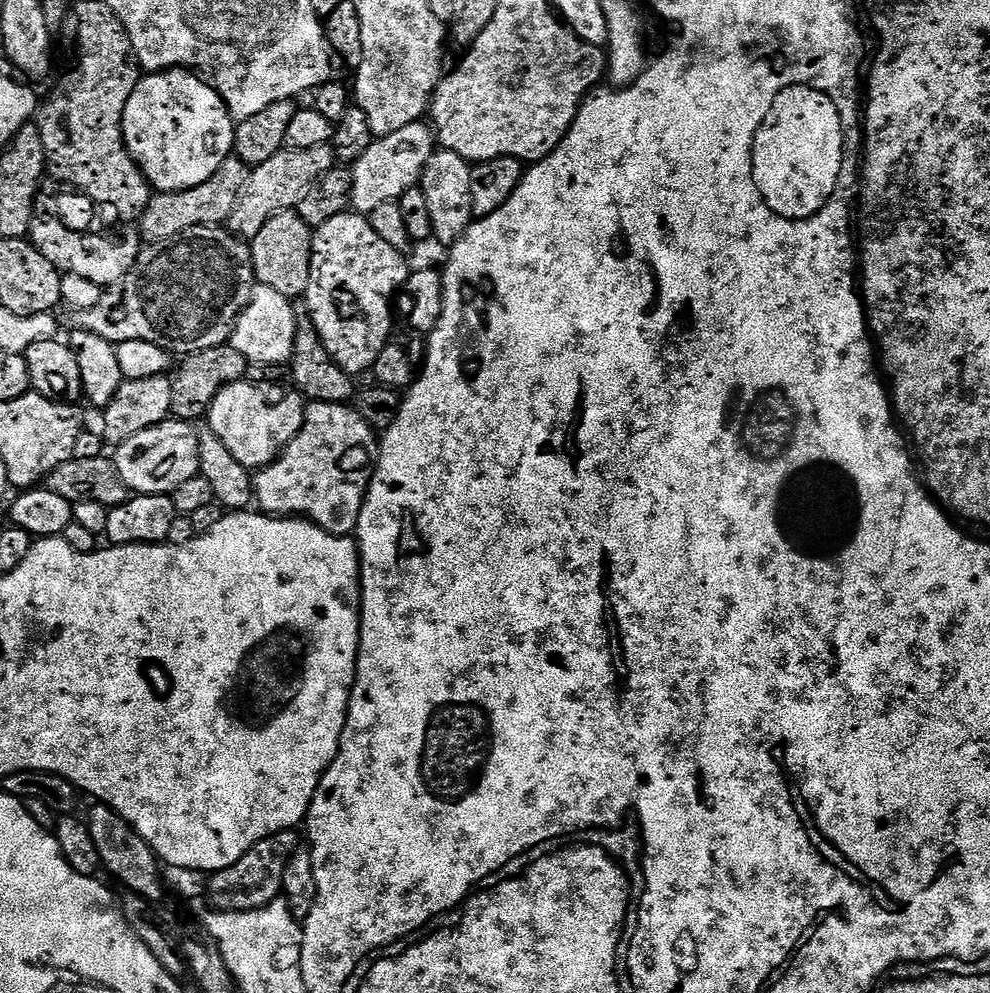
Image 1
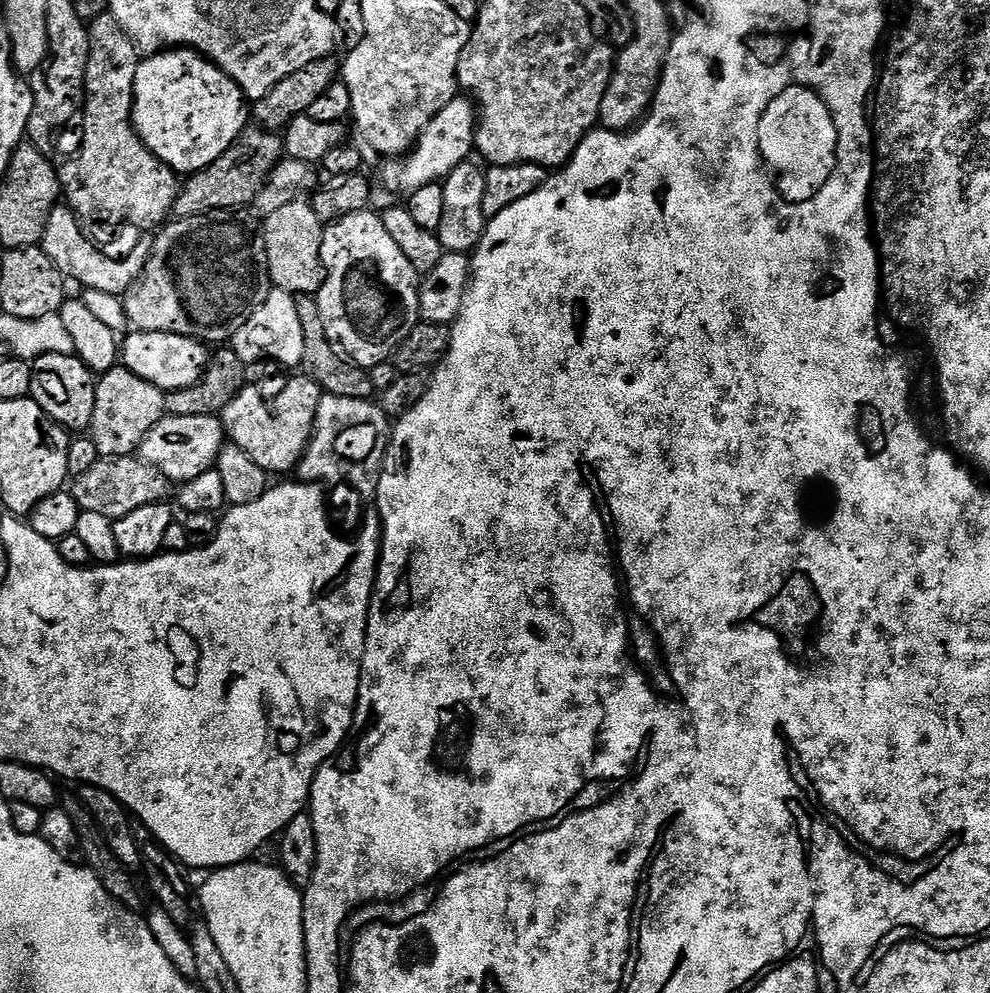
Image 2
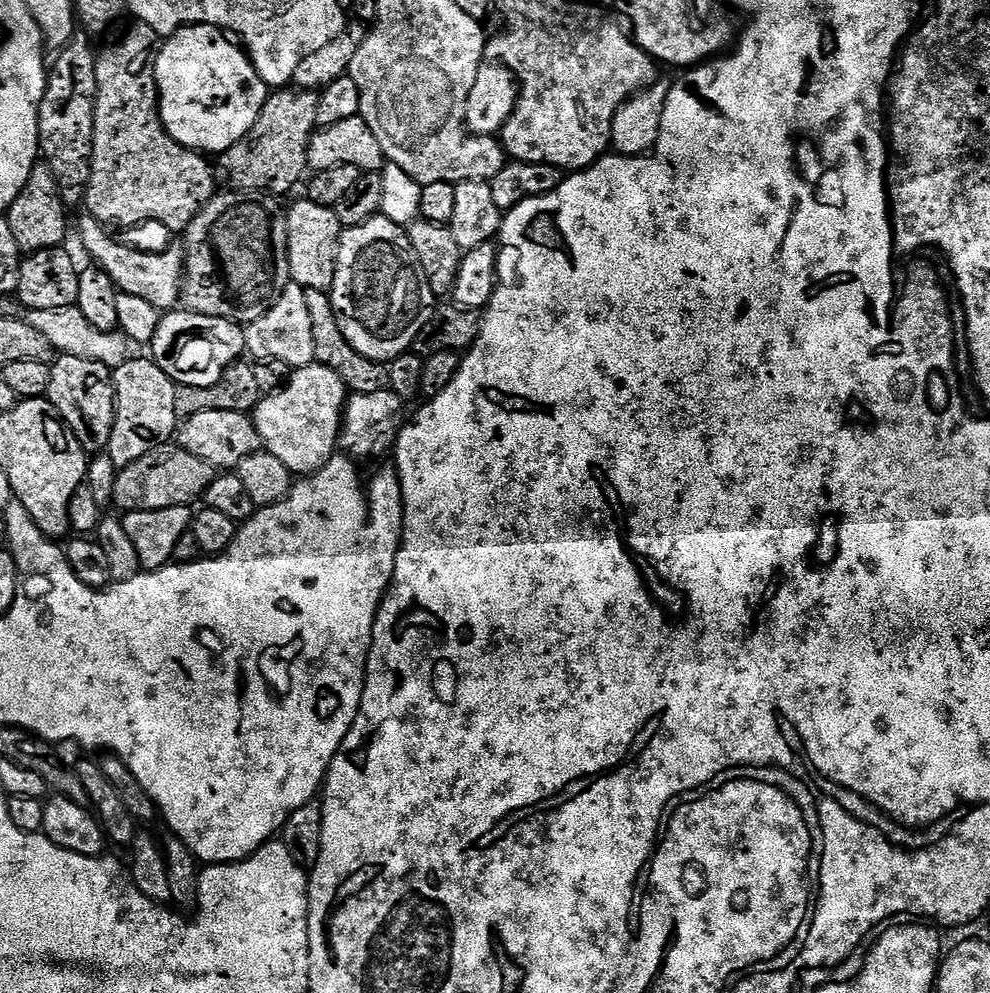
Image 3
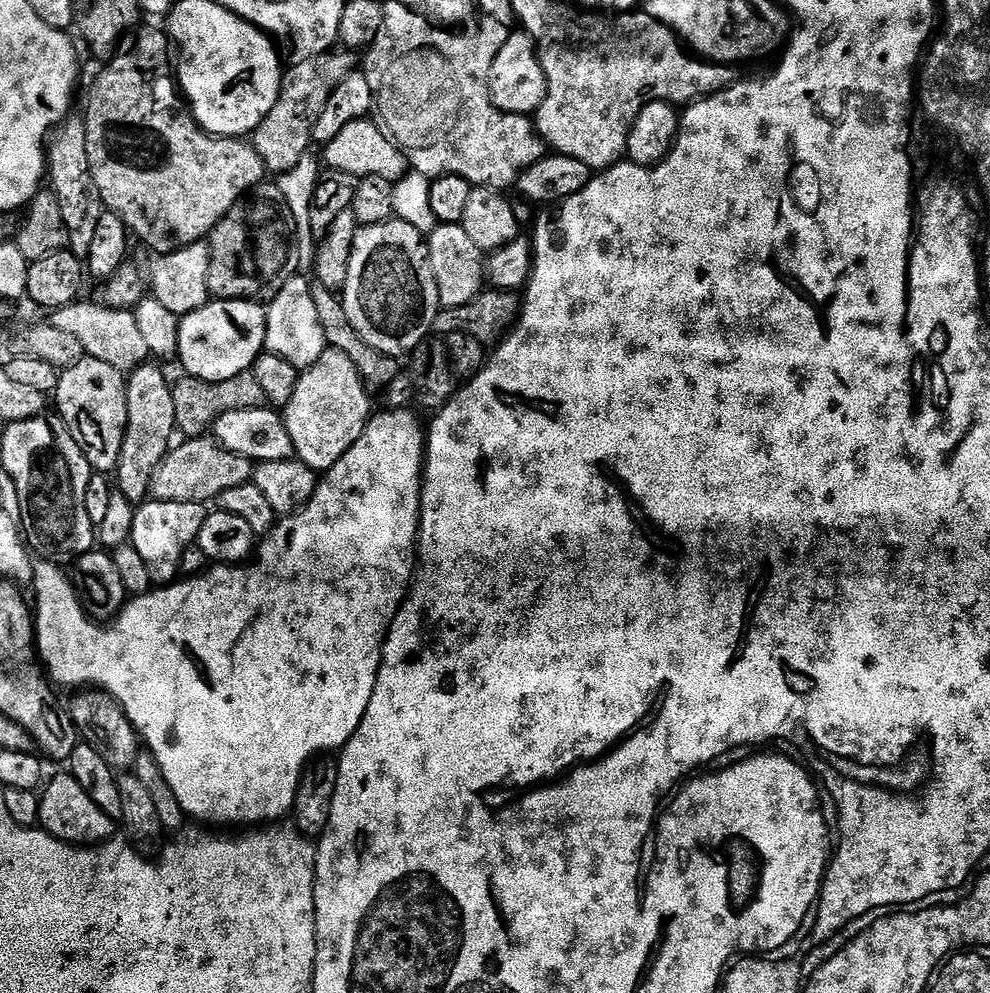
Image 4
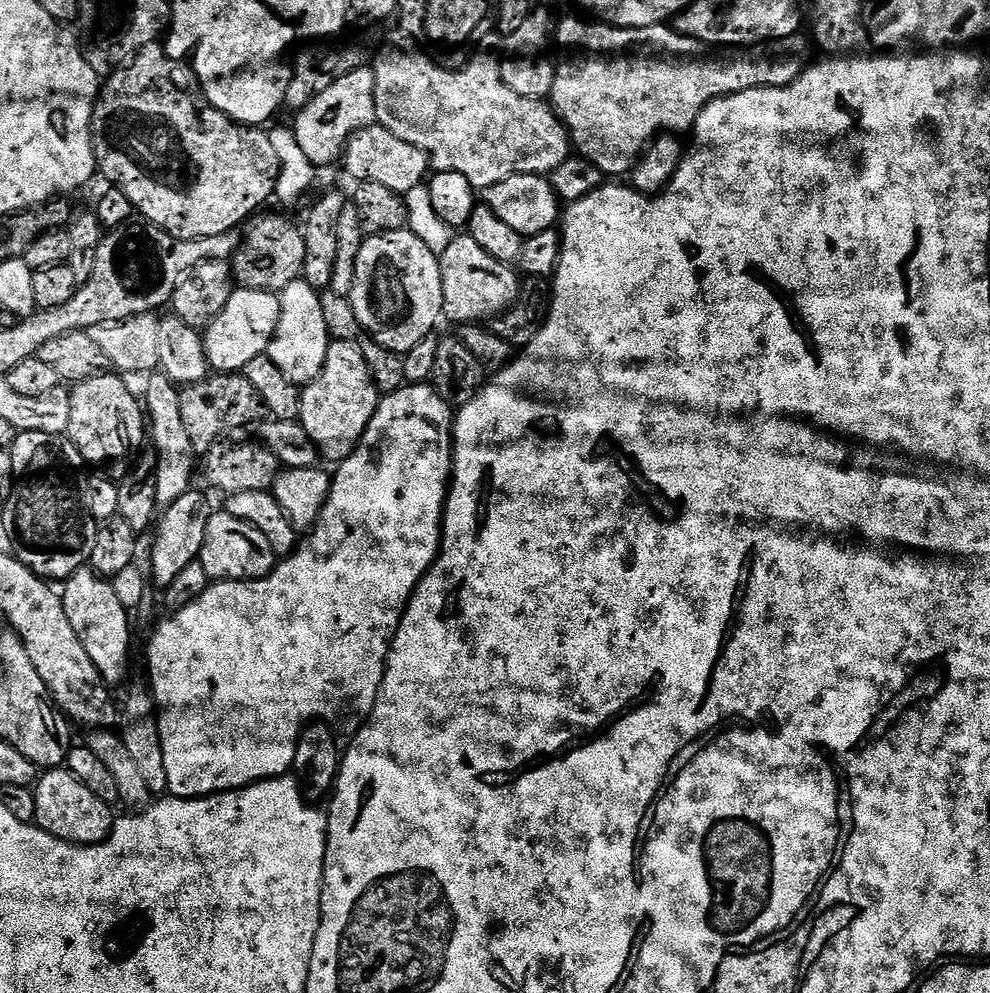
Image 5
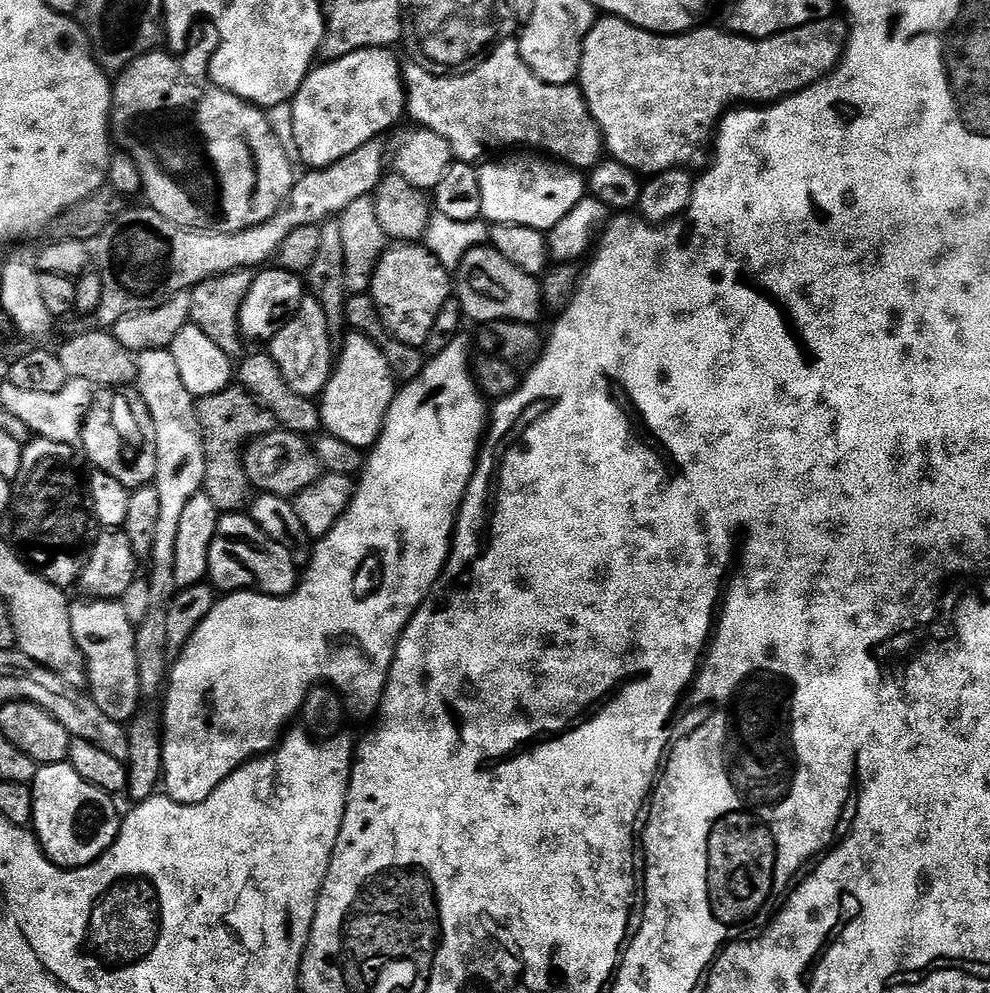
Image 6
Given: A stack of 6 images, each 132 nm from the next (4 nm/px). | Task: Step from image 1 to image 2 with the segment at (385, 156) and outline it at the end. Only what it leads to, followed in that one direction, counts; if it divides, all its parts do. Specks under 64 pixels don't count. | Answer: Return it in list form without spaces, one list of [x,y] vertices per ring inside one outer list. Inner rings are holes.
[[[468,98],[451,100],[438,115],[431,120],[416,143],[403,158],[392,158],[383,165],[383,187],[397,193],[410,194],[414,190],[422,190],[422,186],[430,186],[443,182],[452,171],[473,155],[478,112],[473,101]]]

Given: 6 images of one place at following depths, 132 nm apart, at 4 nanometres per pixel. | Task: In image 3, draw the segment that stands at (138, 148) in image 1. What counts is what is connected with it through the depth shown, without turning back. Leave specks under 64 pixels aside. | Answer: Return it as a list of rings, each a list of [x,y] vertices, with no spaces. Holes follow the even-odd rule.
[[[194,24],[187,28],[177,28],[171,36],[163,41],[164,44],[159,45],[158,51],[154,56],[154,67],[156,69],[156,95],[158,97],[158,107],[160,109],[160,121],[164,124],[164,130],[168,136],[178,142],[184,148],[188,148],[192,152],[199,152],[201,154],[209,154],[208,152],[216,152],[216,154],[223,154],[230,146],[234,146],[246,135],[254,126],[254,122],[260,116],[262,106],[268,100],[270,89],[268,85],[262,82],[262,78],[256,72],[256,67],[253,66],[252,61],[245,49],[239,43],[233,42],[225,33],[218,28],[211,28],[209,24]]]

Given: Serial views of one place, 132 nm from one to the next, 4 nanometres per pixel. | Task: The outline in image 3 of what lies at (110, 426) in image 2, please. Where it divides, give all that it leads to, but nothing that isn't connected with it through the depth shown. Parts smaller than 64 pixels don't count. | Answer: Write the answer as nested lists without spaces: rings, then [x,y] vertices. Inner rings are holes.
[[[130,358],[126,363],[119,364],[112,373],[112,385],[116,391],[116,417],[112,423],[112,433],[106,454],[119,470],[138,462],[138,458],[150,454],[155,448],[165,447],[171,441],[168,439],[171,436],[173,439],[177,435],[178,417],[174,406],[174,394],[177,385],[173,384],[172,379],[150,358],[144,358],[144,360]]]

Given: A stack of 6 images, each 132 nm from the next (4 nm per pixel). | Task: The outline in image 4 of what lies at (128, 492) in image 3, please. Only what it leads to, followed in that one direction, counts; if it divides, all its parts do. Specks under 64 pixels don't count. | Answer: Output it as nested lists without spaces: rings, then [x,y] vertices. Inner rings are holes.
[[[188,438],[180,443],[184,444],[177,443],[162,458],[158,470],[154,470],[148,483],[148,495],[151,499],[207,505],[215,501],[222,490],[234,490],[234,486],[242,486],[251,481],[253,461],[226,451],[215,439]]]

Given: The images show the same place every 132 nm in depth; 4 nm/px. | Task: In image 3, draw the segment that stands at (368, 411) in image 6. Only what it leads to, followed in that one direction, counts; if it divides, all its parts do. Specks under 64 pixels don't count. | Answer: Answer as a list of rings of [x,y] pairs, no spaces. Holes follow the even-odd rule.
[[[313,362],[305,368],[295,369],[283,386],[267,393],[251,417],[263,451],[274,454],[274,458],[293,474],[311,474],[332,459],[337,451],[345,403],[342,378],[325,364]]]

